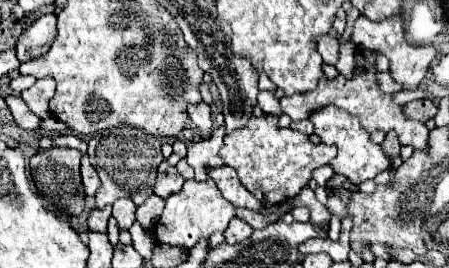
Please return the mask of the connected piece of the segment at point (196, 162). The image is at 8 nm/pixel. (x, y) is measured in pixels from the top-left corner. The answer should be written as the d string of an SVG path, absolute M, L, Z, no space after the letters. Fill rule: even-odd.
M219 126L207 142L193 142L188 145L185 160L191 168L195 168L197 182L203 182L209 178L211 166L223 166L221 158L219 158L219 148L223 144L223 136L225 136L225 130L223 130L223 126Z

